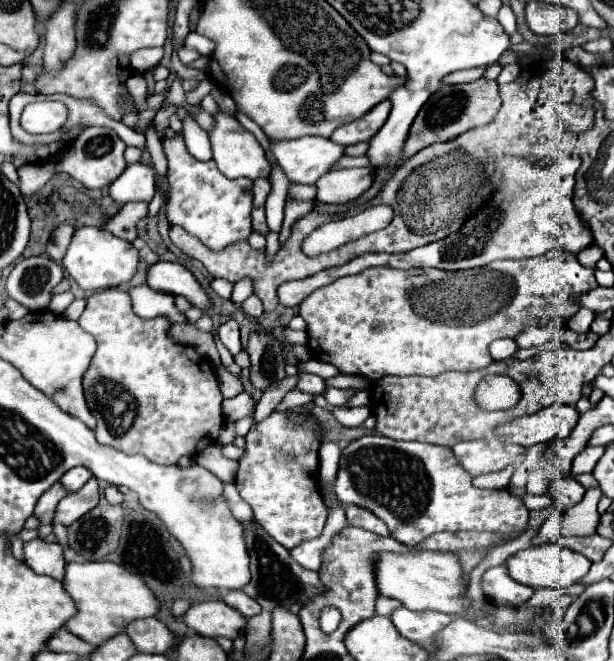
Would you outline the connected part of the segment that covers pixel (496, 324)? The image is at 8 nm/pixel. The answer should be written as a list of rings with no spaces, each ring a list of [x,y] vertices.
[[[553,249],[547,251],[545,255],[533,257],[533,259],[521,259],[521,261],[493,261],[491,265],[479,267],[479,269],[469,269],[469,271],[443,271],[443,269],[409,269],[409,271],[401,271],[401,269],[387,269],[387,267],[373,267],[373,269],[365,269],[363,273],[357,275],[349,275],[349,277],[341,277],[317,291],[313,291],[301,305],[299,305],[299,315],[307,321],[307,347],[313,359],[331,363],[335,367],[339,367],[341,373],[347,375],[363,375],[369,381],[377,381],[383,375],[439,375],[445,371],[481,371],[485,369],[493,359],[489,355],[489,345],[495,339],[503,339],[503,337],[517,337],[521,331],[525,331],[529,325],[541,325],[549,319],[559,319],[560,322],[567,323],[569,317],[573,317],[579,311],[577,299],[585,293],[589,293],[591,289],[597,287],[595,281],[595,269],[593,267],[585,267],[577,261],[577,257],[569,251],[563,249]]]

